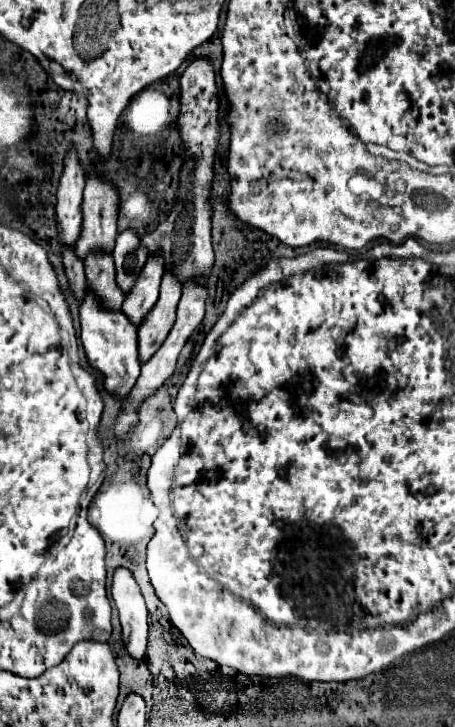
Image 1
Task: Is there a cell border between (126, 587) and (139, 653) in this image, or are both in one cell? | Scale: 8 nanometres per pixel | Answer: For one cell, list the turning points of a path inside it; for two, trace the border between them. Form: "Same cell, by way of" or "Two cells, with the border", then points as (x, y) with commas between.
Same cell, by way of (138, 632)

